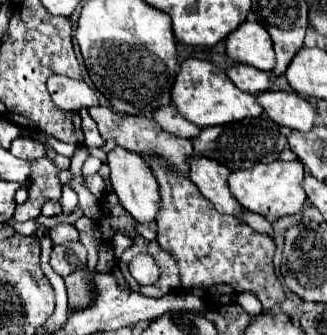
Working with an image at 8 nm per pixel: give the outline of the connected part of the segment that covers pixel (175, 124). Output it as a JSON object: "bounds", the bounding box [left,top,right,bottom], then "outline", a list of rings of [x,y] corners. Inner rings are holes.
{"bounds":[153,105,199,137],"outline":[[[167,105],[167,107],[159,107],[157,111],[153,111],[153,119],[159,123],[161,129],[177,135],[177,137],[197,137],[199,135],[199,127],[193,125],[191,121],[187,121],[183,115],[179,115],[179,111],[175,109],[175,105]]]}

